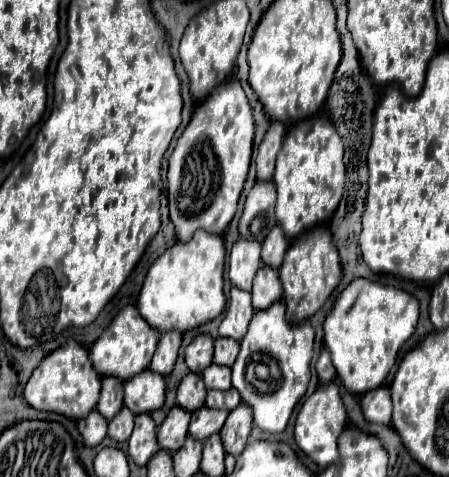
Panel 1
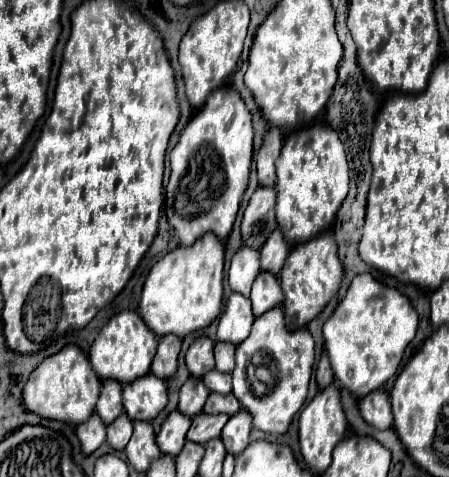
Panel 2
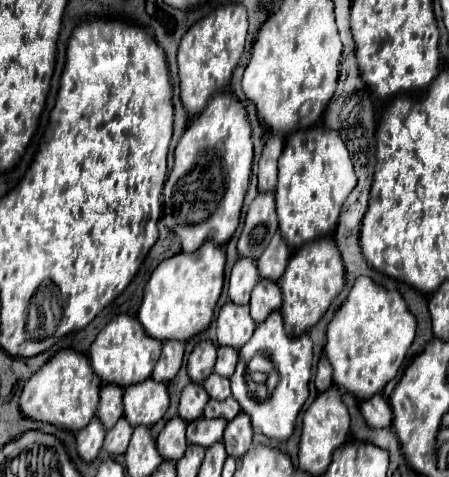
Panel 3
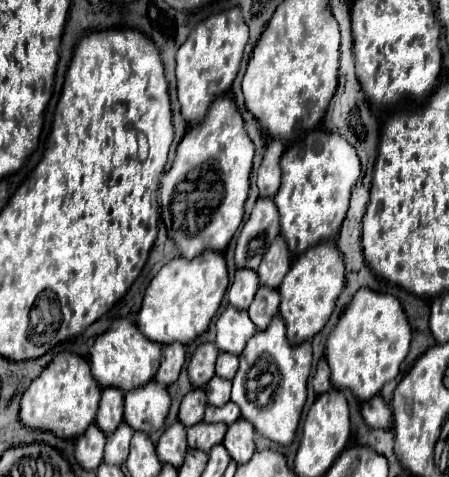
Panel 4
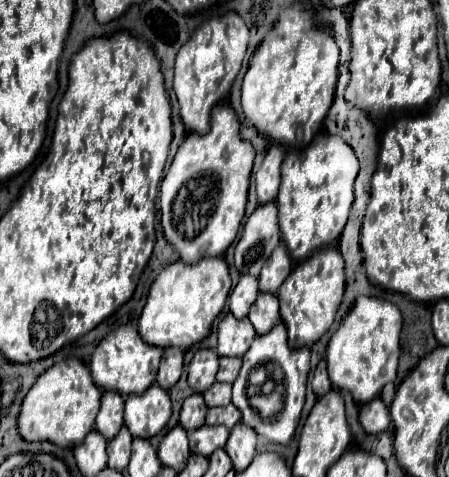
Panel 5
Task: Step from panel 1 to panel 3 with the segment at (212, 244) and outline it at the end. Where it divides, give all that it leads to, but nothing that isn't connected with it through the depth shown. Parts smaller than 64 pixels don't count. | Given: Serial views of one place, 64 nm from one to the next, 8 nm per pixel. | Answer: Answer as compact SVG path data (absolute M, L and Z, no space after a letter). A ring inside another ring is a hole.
M212 240L204 242L196 252L178 252L162 260L154 268L144 288L142 306L138 310L138 320L142 322L144 330L158 340L174 338L180 342L186 342L188 338L206 330L214 318L216 302L222 294L224 264L226 254Z

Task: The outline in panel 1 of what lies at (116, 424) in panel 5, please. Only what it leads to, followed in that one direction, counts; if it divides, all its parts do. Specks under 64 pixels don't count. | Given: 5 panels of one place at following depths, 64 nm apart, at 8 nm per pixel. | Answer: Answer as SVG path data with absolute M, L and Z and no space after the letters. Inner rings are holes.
M104 376L102 378L102 392L96 410L100 410L108 420L116 416L116 412L122 408L124 400L124 384L120 378L114 376Z

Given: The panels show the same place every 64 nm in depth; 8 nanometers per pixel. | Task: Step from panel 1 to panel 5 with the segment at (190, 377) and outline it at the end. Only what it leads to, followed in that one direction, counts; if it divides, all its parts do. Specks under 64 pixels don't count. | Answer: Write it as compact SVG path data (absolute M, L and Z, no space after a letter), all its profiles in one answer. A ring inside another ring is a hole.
M192 394L184 400L182 404L182 410L180 410L180 424L186 428L186 430L192 430L192 428L198 428L200 424L204 424L204 416L206 416L206 402L202 398L202 394Z

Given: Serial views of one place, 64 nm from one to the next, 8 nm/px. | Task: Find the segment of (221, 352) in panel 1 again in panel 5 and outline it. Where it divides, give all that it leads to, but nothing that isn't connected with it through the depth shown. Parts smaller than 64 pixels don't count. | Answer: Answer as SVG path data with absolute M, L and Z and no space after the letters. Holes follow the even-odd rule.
M220 358L220 370L218 370L218 382L228 382L232 384L232 380L236 380L238 372L240 372L240 358Z

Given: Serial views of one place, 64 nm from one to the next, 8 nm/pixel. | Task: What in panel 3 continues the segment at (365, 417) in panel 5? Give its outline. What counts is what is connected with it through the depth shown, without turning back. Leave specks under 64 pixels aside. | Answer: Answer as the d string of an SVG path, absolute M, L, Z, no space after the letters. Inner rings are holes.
M376 394L360 402L360 412L368 426L372 428L390 428L392 426L392 408L382 394Z

